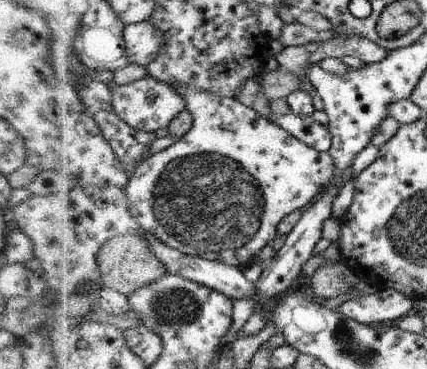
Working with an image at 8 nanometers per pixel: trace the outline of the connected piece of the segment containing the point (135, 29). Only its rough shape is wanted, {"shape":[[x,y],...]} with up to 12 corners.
{"shape":[[149,20],[126,27],[127,55],[148,67],[167,37]]}

